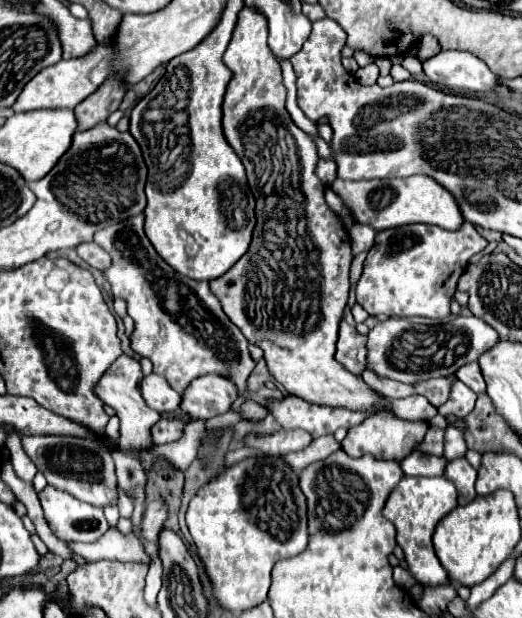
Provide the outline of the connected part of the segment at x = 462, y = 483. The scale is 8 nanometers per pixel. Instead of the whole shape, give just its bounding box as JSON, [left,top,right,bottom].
[443,459,477,505]

